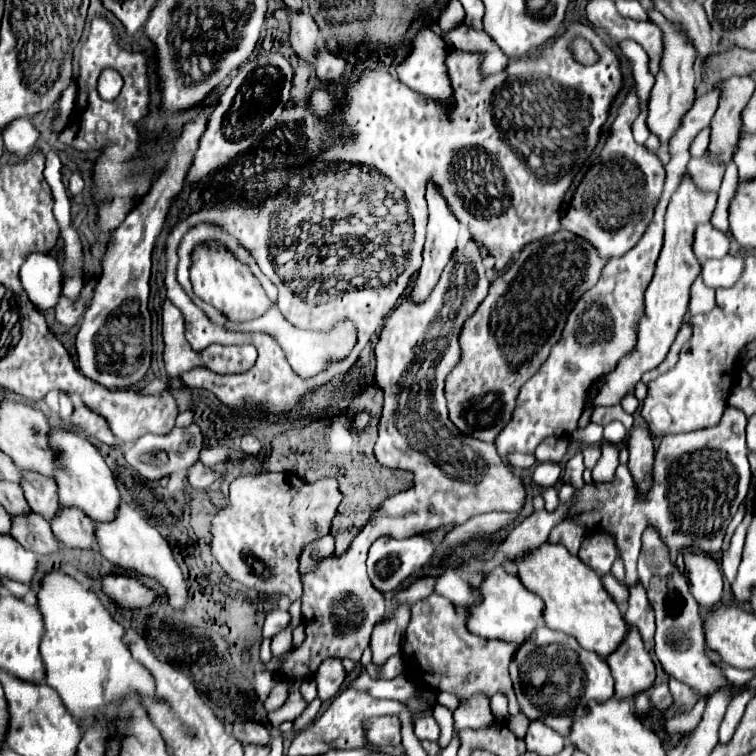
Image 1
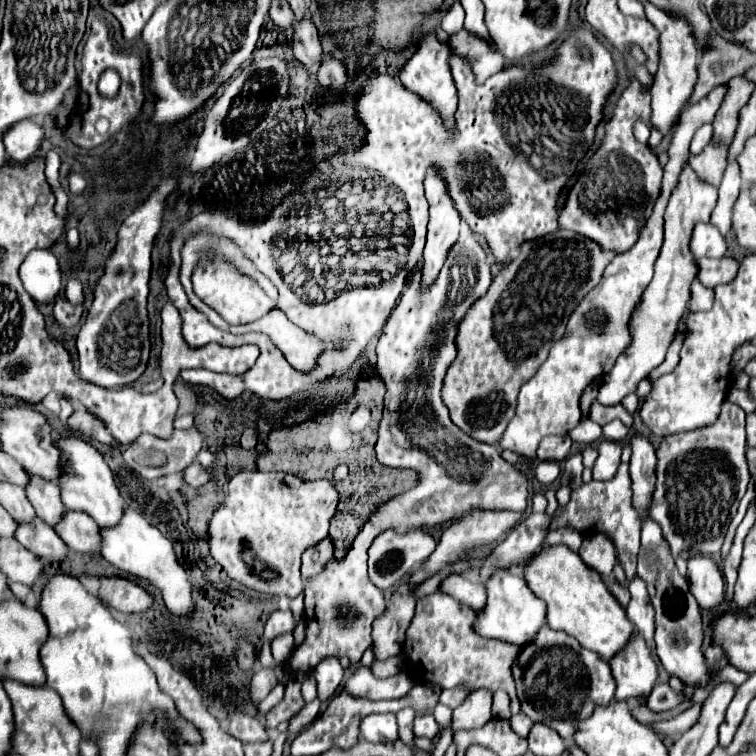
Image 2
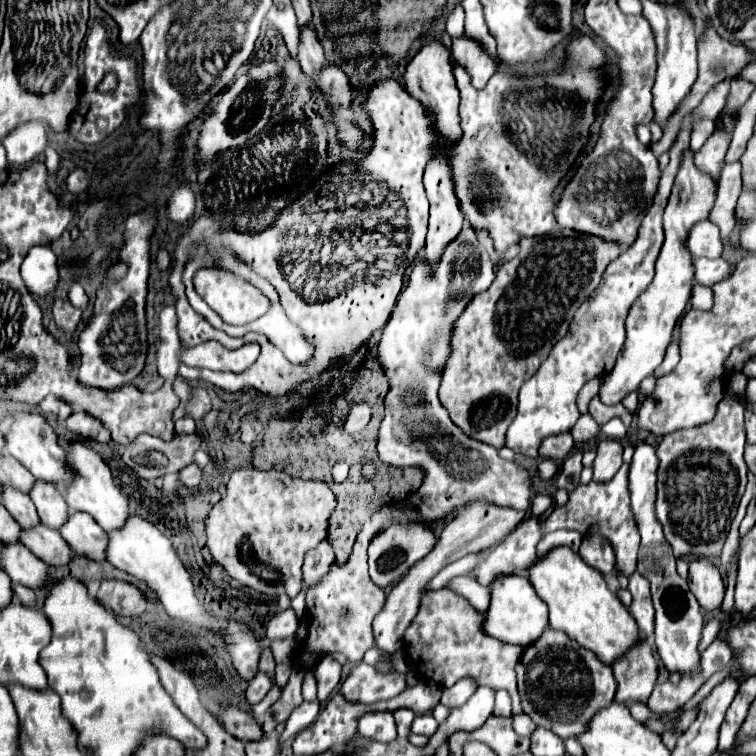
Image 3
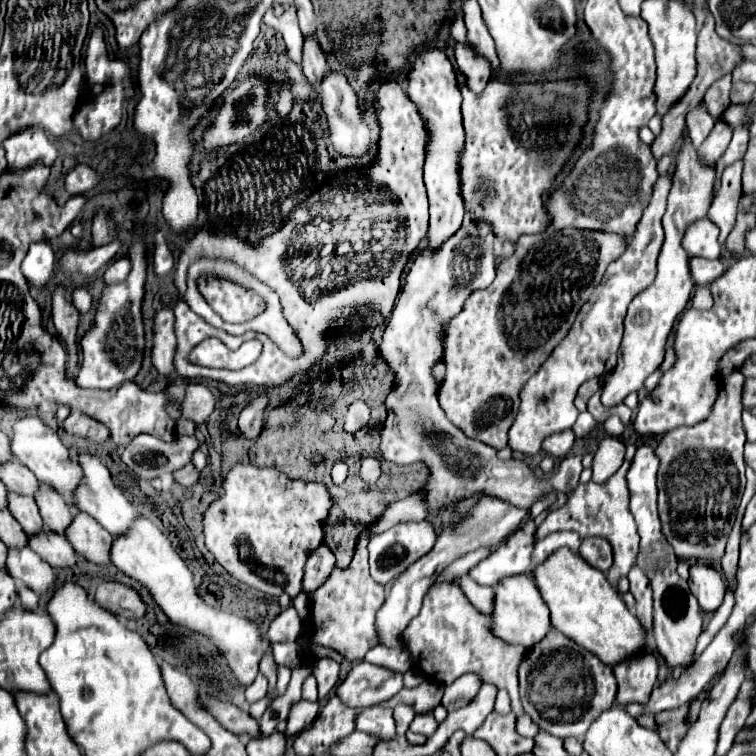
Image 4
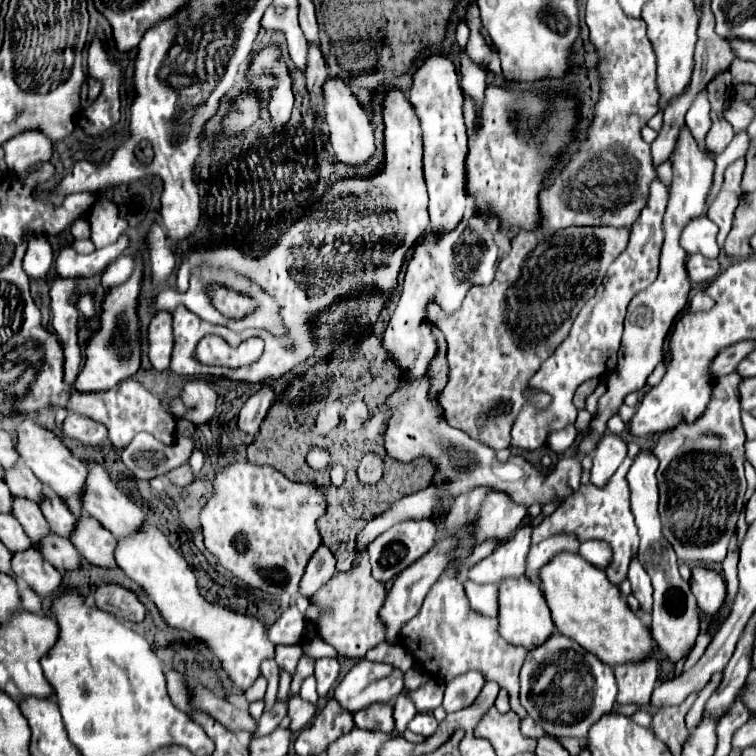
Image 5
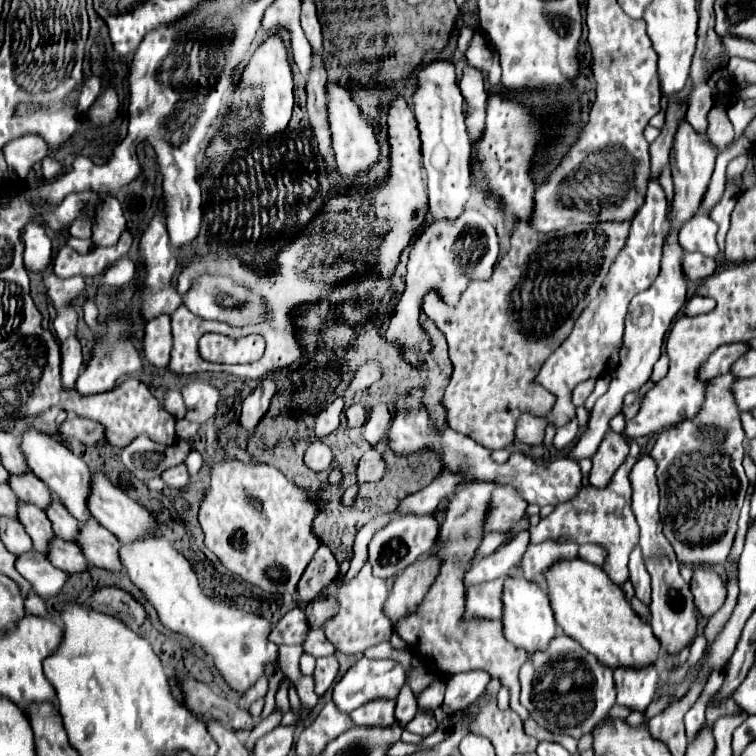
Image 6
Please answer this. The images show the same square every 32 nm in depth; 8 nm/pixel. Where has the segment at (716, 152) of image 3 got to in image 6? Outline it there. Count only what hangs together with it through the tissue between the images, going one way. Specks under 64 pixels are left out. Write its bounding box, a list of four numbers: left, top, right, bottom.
[708,104,734,150]

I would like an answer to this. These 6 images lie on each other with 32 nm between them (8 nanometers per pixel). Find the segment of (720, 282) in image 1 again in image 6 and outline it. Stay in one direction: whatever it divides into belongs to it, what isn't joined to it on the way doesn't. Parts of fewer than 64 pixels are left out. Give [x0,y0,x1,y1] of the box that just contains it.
[682,252,716,284]

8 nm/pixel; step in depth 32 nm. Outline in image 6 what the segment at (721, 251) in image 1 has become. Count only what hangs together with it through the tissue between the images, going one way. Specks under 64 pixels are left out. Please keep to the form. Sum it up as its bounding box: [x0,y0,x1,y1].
[678,212,718,258]

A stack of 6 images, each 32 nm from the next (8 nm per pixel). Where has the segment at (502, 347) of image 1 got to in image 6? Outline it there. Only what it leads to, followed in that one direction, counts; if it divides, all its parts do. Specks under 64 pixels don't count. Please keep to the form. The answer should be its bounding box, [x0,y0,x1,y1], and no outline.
[422,220,630,450]

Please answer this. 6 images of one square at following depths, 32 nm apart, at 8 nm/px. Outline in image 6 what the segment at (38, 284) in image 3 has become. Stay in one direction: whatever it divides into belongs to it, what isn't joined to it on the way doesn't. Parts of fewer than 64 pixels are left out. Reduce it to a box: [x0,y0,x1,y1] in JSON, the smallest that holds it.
[22,222,52,272]

